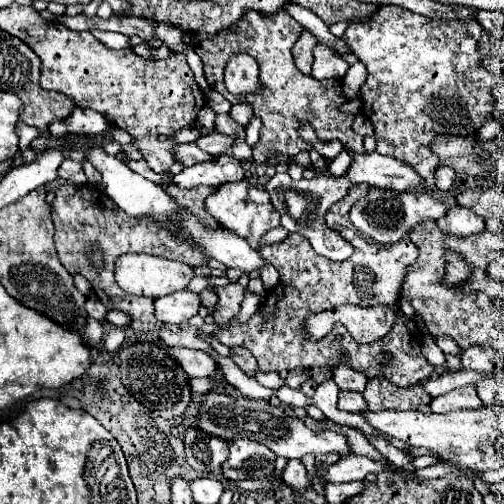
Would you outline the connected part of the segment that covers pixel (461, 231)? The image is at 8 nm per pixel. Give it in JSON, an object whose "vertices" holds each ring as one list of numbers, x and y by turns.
{"vertices":[[460,204,448,210,448,214,438,220,438,224,444,232,454,236,470,236,484,230,484,218,476,216,472,208,464,208]]}

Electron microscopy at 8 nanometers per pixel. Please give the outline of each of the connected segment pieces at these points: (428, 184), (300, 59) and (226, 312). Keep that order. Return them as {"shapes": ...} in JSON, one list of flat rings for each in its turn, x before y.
{"shapes":[[[380,6,372,18,352,22,344,34,344,42,368,70,360,96,364,102,362,112,374,126,376,152,406,162,420,174,424,188,434,188,436,156,432,156,428,148,432,138,436,134,476,134,496,106,492,86,498,84,498,76,482,66,482,58,488,56,492,48,490,32,476,20,432,20,400,6]],[[304,30,300,34,300,38,296,40,294,48,292,48,292,56,294,56,294,62,296,62,296,68,302,72,302,74,312,74,312,64,314,64,314,56,310,52,310,46,314,46,318,40,308,32]],[[238,282,228,284,224,288,216,288,218,302,216,302,216,322,218,324,228,324,240,310,240,304,244,300,246,288,240,286]]]}

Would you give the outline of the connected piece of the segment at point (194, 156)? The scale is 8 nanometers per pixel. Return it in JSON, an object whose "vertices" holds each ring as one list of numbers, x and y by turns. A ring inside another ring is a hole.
{"vertices":[[190,142,190,144,176,144,176,148,174,148,174,158,176,158,182,166,192,166,192,164,196,164,196,162,210,160,210,158,214,158,214,156,202,152,194,142]]}

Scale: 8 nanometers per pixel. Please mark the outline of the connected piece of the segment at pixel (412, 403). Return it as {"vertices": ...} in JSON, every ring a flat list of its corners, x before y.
{"vertices":[[382,376,368,378,364,388,364,398,368,400,370,412,382,410,416,410,420,404,430,404,432,396,422,386,400,388]]}

